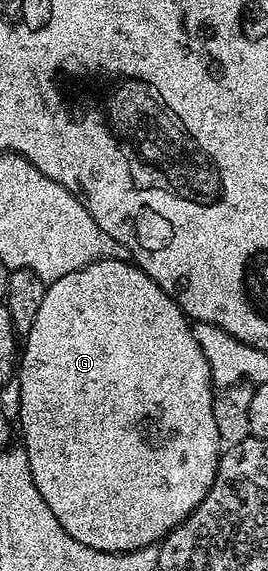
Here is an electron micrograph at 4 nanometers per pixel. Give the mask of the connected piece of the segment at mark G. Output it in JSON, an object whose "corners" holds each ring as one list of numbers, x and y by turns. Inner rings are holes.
{"corners":[[104,259,104,261,94,261,77,271,69,271,69,275,61,275,61,279,52,281,46,286,45,297,41,302,41,307,38,308,32,329,28,331,21,345,21,360,17,365,17,385,18,381,19,425,23,428,21,445,22,448,27,450,27,462,31,468,33,483,37,487,37,491,41,491,41,499,45,499,45,503,49,503,49,511,53,511,53,515,57,515,57,523,61,523,61,527,65,527,65,531,69,531,69,535,73,535,73,539,77,539,77,543,85,543,85,547,93,547,102,553,132,553,138,549,152,548,156,543,162,542,167,534,173,532,198,507,201,499,205,499,209,487,213,487,221,456,221,442,217,435,217,423,213,419,215,393,211,384,209,363,205,359,205,351,201,351,201,343,197,343,192,322,183,314,181,307,177,307,175,300,169,295,165,295,165,291,161,291,161,287,157,287,157,283,153,283,153,279,149,279,149,275,145,275,145,271,130,260,114,261,113,259]]}

